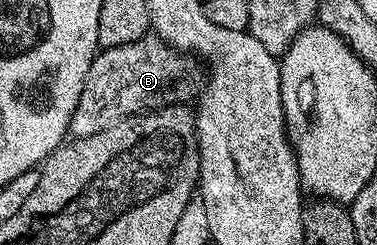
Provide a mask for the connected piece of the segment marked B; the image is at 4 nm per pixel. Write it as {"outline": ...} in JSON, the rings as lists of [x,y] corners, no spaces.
{"outline":[[[155,35],[110,49],[101,48],[92,61],[84,90],[78,99],[78,107],[72,116],[71,136],[89,137],[114,123],[125,121],[127,117],[135,117],[138,113],[155,111],[161,109],[163,105],[182,105],[191,102],[197,96],[198,81],[196,85],[196,69],[188,61],[191,60],[180,50],[172,48]]]}

